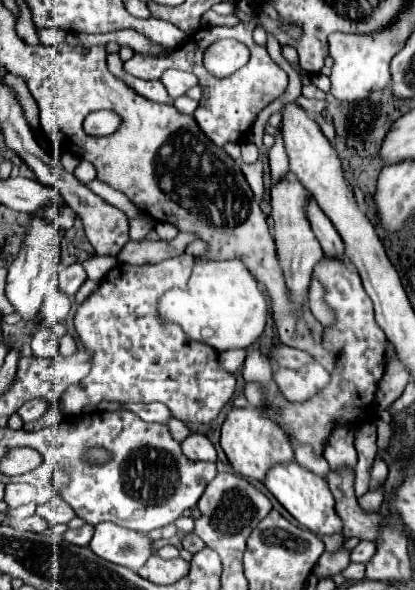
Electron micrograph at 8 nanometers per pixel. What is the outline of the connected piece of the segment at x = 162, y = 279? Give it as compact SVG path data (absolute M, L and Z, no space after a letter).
M180 255L174 259L166 259L156 265L124 265L118 263L102 281L100 287L78 307L78 313L74 317L74 327L78 333L78 339L82 347L90 353L92 369L90 373L70 385L64 395L62 395L62 413L64 415L78 415L80 409L88 403L152 403L160 401L164 403L172 417L180 421L190 421L190 423L210 423L218 417L220 409L232 399L234 389L236 389L236 377L234 373L226 371L220 361L218 361L218 351L188 339L180 327L164 327L160 323L160 315L156 315L156 303L158 297L168 291L168 287L174 285L184 285L188 281L188 275L192 271L194 257L192 255Z

